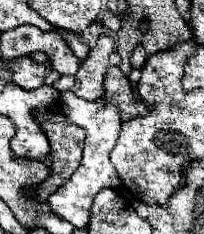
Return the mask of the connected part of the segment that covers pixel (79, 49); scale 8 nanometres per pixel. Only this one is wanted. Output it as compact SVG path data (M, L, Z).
M69 35L69 37L65 37L67 41L69 41L69 45L71 45L71 51L79 57L79 59L83 59L83 57L87 57L87 53L89 53L89 47L87 47L87 43L83 43L79 37L73 37L73 35Z

